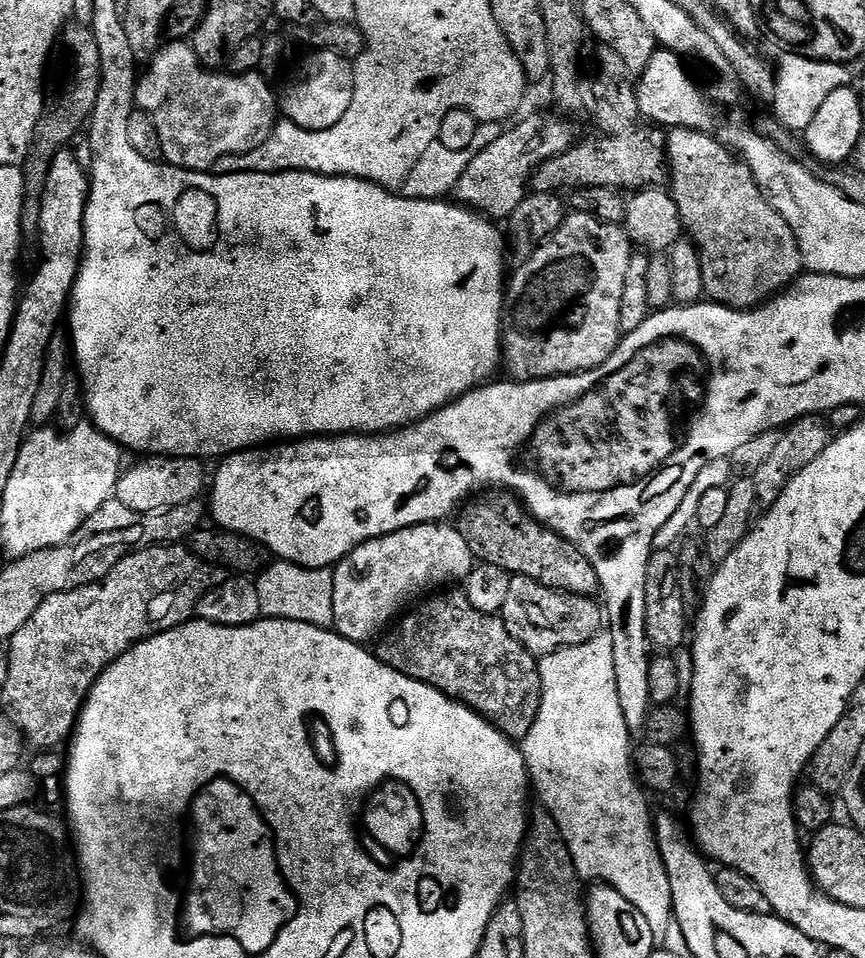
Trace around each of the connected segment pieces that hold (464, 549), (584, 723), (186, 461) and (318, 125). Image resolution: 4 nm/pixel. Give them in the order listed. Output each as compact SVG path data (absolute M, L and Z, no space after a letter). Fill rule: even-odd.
M444 522L419 524L379 536L358 546L335 565L332 573L335 631L348 640L375 641L409 607L411 600L421 599L423 592L455 585L452 584L455 580L467 580L474 567L472 551L459 527L448 526Z
M602 630L594 638L590 638L590 642L582 642L578 646L563 648L554 654L545 656L539 661L539 665L542 698L540 699L538 718L534 722L534 726L530 726L530 734L526 734L526 738L522 741L522 751L528 767L531 787L534 789L535 795L536 792L540 795L540 800L544 803L541 805L554 818L554 822L570 850L570 858L576 863L576 873L579 874L581 881L608 884L614 890L618 890L618 894L622 894L629 902L634 902L634 906L638 906L638 910L642 910L646 922L650 922L650 934L654 934L657 942L663 942L666 938L666 930L670 930L670 926L674 922L670 878L666 874L666 866L662 862L660 851L656 845L653 817L651 815L648 817L647 798L649 799L649 797L634 771L634 744L632 748L631 742L628 741L630 733L626 726L626 718L622 714L622 706L618 706L618 681L614 679L614 638L611 631Z
M148 456L141 464L136 464L132 469L121 471L120 480L116 483L115 499L121 500L130 510L139 512L165 512L168 508L182 506L182 502L190 502L201 495L200 491L205 491L206 476L204 480L204 468L199 459L187 456Z
M323 50L315 53L316 57L308 64L304 77L297 84L292 84L285 90L284 96L279 97L278 104L289 121L297 124L299 128L305 128L311 132L318 130L330 130L342 122L342 118L350 110L354 90L356 89L356 77L354 68L344 57L336 52Z

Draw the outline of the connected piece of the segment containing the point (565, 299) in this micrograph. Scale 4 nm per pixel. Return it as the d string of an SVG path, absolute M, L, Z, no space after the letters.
M573 211L565 215L564 224L550 239L536 249L530 259L523 261L516 272L516 277L511 277L510 287L506 292L506 323L502 337L502 364L513 372L517 381L548 380L551 376L572 376L576 372L589 372L591 368L597 368L602 362L606 362L614 354L614 350L620 344L622 333L620 330L620 315L622 314L622 294L626 290L626 278L630 271L634 244L629 239L627 232L621 225L607 224L598 218L594 218L591 212Z

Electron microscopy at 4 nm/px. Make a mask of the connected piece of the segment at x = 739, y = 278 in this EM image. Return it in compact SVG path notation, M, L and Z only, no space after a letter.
M689 128L669 133L670 192L699 251L707 299L751 310L785 291L805 271L804 255L786 218L774 210L751 169L714 137Z

